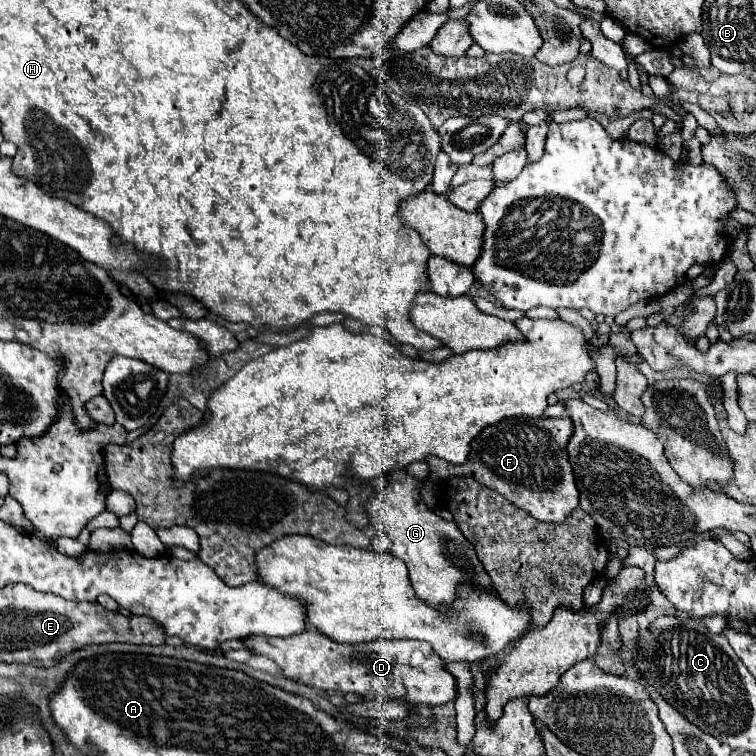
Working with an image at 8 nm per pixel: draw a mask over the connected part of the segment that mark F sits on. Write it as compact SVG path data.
M511 417L483 429L471 443L471 453L463 465L451 465L439 457L427 457L429 475L439 479L465 475L501 493L539 521L565 521L579 505L573 471L567 459L567 441L573 433L569 417Z

